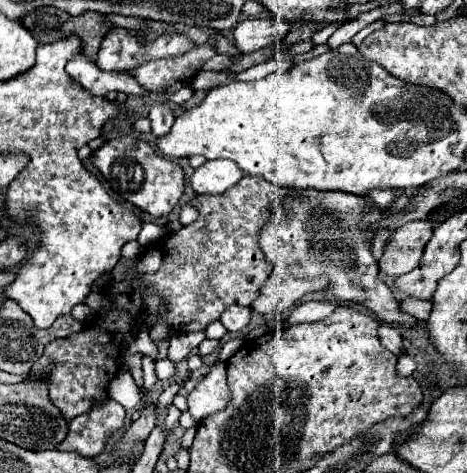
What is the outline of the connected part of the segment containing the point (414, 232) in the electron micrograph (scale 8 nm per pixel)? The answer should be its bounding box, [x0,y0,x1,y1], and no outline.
[380,221,434,275]

